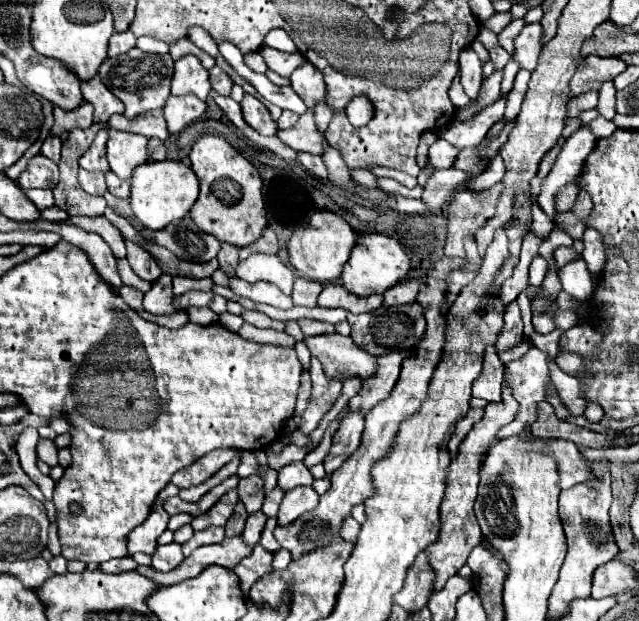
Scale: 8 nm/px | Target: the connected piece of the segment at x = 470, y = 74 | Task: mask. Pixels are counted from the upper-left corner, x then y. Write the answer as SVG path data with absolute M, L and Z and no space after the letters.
M465 48L461 54L459 54L459 76L461 76L461 84L463 84L463 90L465 94L475 100L479 90L481 90L481 82L483 82L483 76L481 76L481 60L479 56L473 52L473 48Z

